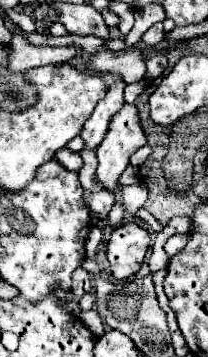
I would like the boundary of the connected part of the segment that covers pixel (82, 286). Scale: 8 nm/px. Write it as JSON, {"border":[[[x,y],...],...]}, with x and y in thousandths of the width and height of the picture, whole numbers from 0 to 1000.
{"border":[[[389,745],[346,768],[346,804],[332,815],[346,826],[394,832],[438,812],[438,768]]]}

